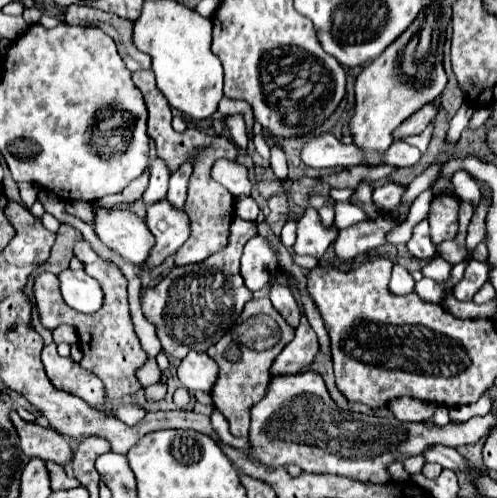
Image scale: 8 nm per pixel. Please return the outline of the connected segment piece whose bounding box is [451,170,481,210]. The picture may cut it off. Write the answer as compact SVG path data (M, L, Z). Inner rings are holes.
M465 170L457 171L452 179L456 195L461 200L469 201L476 210L481 198L480 188L476 180Z

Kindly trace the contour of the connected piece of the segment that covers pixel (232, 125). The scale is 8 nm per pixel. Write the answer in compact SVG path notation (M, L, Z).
M241 114L228 116L225 119L225 124L229 127L231 138L239 149L247 149L248 137L246 133L246 125L244 117Z

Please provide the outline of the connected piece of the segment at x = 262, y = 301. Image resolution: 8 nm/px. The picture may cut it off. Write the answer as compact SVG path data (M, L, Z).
M259 298L259 300L249 300L243 308L243 312L239 314L239 320L247 320L255 314L267 314L271 318L275 318L275 322L279 324L281 328L281 340L271 348L271 350L265 350L265 352L255 352L255 350L249 350L249 352L243 352L243 358L239 362L229 362L223 358L223 352L225 348L231 344L231 332L225 334L215 346L211 346L207 350L207 354L219 364L219 378L213 386L213 402L215 402L215 408L227 418L229 422L229 432L233 436L249 436L249 422L251 422L251 408L265 396L267 392L267 386L269 386L269 380L271 380L271 364L273 364L273 358L283 350L283 346L295 336L295 328L291 328L291 324L287 324L283 320L283 316L279 316L279 312L275 312L273 304L269 298Z

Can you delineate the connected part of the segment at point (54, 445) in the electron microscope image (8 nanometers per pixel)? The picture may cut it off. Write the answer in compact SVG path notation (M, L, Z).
M11 410L9 416L19 434L23 454L37 456L41 460L53 460L61 466L65 466L71 460L71 446L67 436L55 432L53 428L45 428L37 422L25 422L15 410Z

